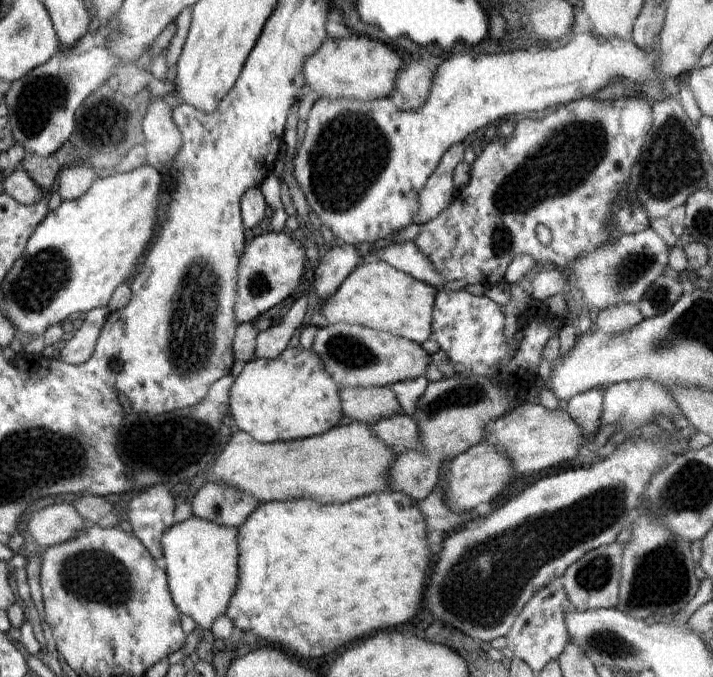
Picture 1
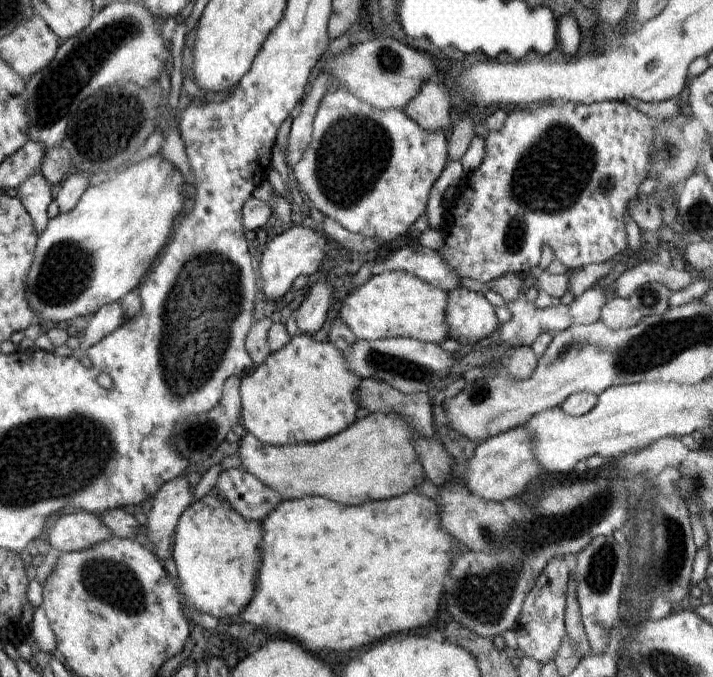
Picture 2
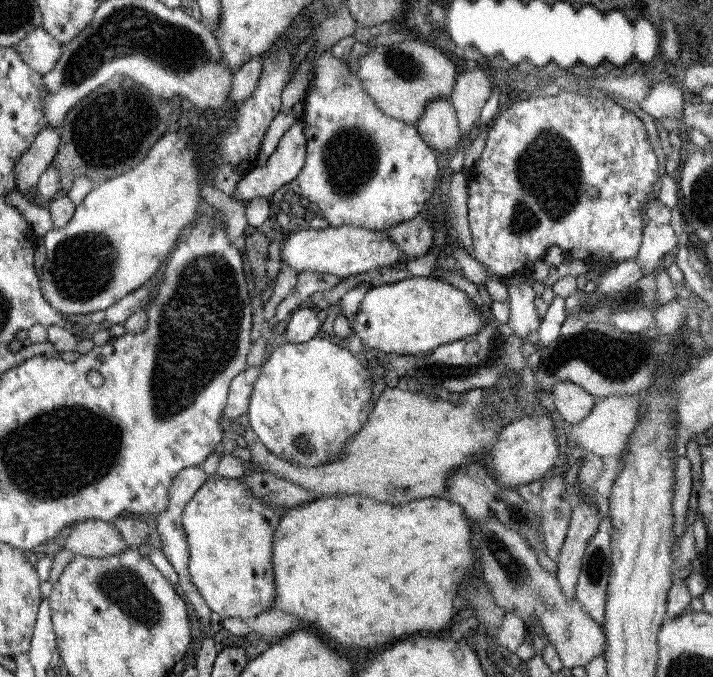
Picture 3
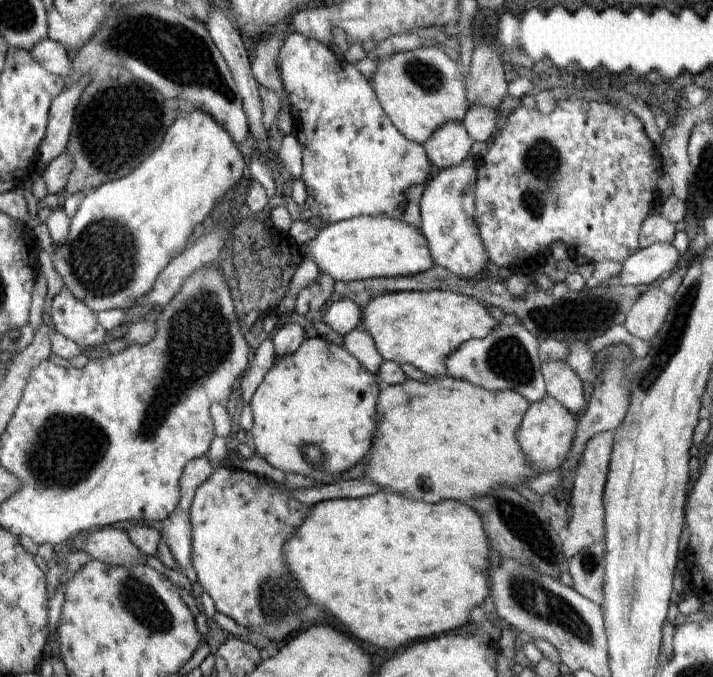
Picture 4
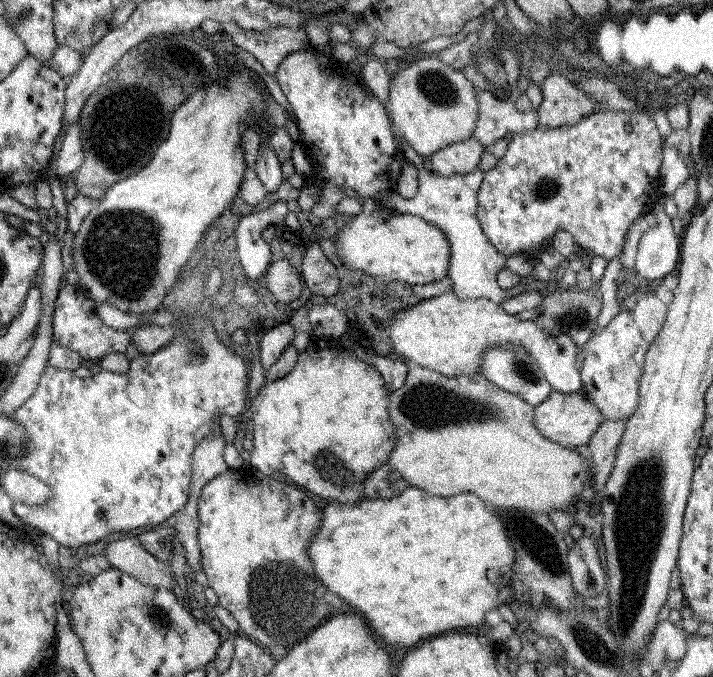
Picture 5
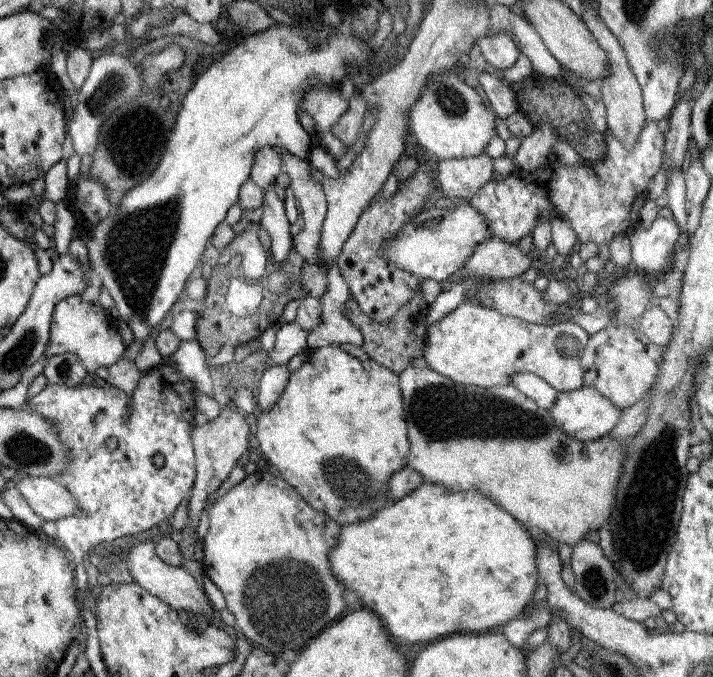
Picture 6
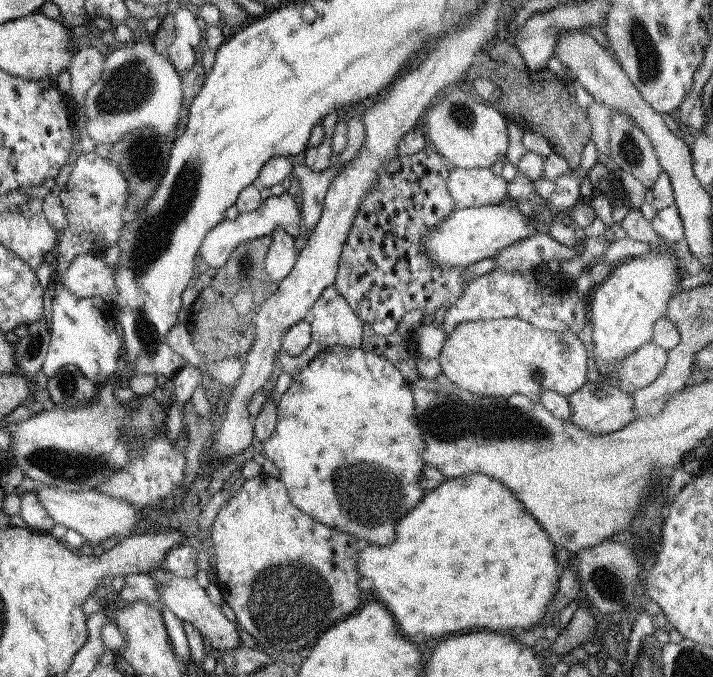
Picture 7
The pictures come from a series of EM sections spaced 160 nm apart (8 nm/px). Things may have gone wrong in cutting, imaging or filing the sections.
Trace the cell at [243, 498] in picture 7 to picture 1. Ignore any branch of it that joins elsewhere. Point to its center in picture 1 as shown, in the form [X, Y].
[200, 558]

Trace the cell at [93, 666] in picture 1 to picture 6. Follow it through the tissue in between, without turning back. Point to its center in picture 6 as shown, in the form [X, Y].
[147, 651]

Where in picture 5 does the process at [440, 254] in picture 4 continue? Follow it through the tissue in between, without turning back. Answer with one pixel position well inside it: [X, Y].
[451, 204]

